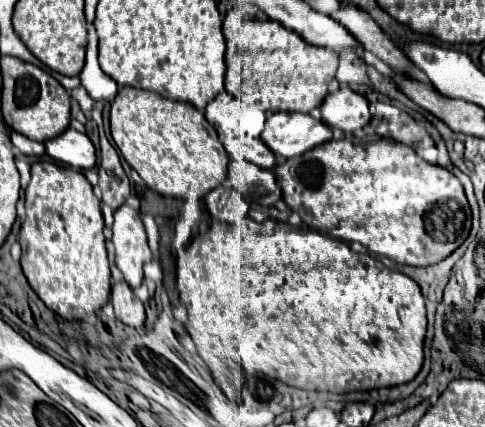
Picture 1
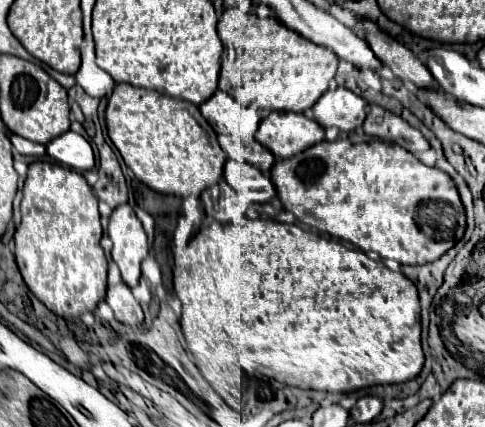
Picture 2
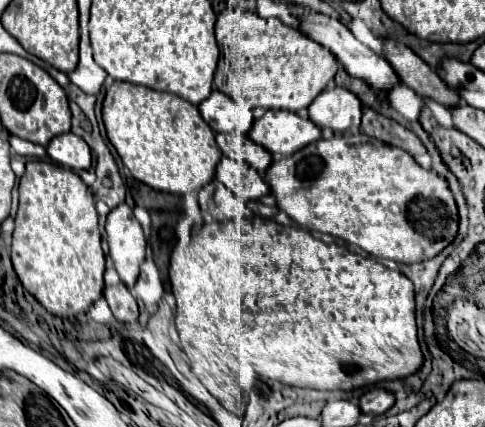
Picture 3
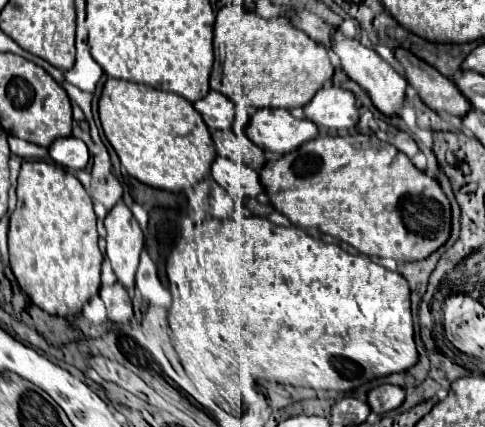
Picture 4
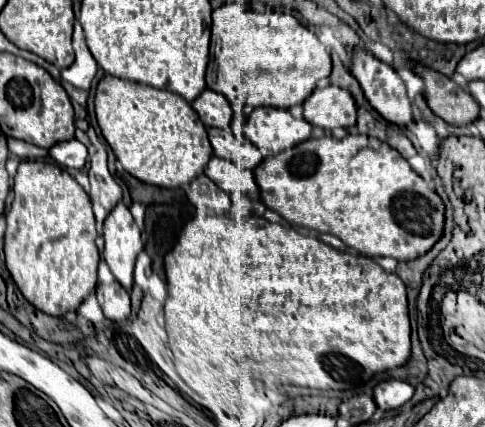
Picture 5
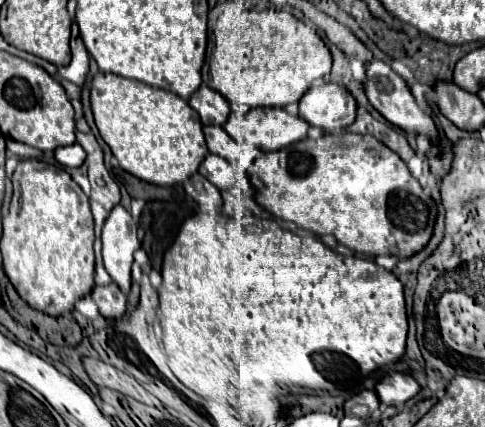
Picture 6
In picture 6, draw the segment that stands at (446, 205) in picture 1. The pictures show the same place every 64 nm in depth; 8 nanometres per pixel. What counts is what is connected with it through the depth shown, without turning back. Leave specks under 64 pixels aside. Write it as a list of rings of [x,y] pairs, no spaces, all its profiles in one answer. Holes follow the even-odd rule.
[[[324,134],[318,140],[306,138],[306,140],[300,140],[296,144],[290,144],[288,148],[282,148],[278,152],[262,154],[260,158],[256,158],[256,162],[252,164],[252,168],[248,170],[248,174],[250,174],[250,182],[252,182],[254,190],[256,190],[256,202],[262,208],[266,208],[268,212],[272,212],[276,218],[294,222],[296,226],[300,226],[304,230],[310,230],[314,234],[332,234],[332,236],[338,238],[340,244],[348,246],[350,250],[354,250],[358,254],[368,254],[368,256],[380,256],[380,254],[384,254],[384,256],[396,256],[396,258],[414,256],[416,252],[420,252],[430,242],[430,238],[434,234],[434,224],[436,224],[436,216],[438,216],[438,204],[434,202],[432,196],[428,196],[424,192],[424,188],[420,186],[420,182],[410,174],[410,170],[404,164],[404,160],[400,160],[400,156],[396,152],[392,152],[386,144],[380,144],[380,140],[376,140],[374,136],[344,134],[344,136],[336,136],[336,140],[334,140],[330,134]]]

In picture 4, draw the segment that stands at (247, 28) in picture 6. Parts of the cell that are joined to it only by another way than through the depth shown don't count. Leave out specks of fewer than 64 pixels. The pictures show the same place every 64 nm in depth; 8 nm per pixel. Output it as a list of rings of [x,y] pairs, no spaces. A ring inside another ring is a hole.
[[[228,4],[218,12],[216,30],[226,30],[226,56],[222,64],[222,88],[230,100],[246,96],[254,108],[302,108],[326,80],[334,66],[328,50],[308,34],[290,26],[286,18],[260,18],[256,12]]]

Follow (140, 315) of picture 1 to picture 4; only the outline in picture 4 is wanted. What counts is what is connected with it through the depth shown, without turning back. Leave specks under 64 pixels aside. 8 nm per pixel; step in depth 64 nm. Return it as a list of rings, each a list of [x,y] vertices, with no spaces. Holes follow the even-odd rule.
[[[122,284],[102,286],[100,298],[104,300],[104,304],[108,308],[108,318],[112,322],[130,322],[134,318],[132,300],[130,300],[130,296]]]

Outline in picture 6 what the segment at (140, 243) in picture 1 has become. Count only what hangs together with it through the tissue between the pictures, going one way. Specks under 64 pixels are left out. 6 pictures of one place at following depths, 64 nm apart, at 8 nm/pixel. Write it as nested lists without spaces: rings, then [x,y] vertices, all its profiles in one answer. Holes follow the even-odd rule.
[[[116,206],[102,226],[102,258],[108,274],[120,286],[122,292],[130,292],[130,268],[134,252],[140,248],[136,224],[124,206]]]

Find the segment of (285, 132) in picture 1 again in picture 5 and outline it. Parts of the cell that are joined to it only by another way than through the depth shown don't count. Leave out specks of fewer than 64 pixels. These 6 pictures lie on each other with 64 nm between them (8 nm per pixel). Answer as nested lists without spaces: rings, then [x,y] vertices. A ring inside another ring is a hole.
[[[256,108],[240,128],[240,136],[250,140],[260,150],[284,152],[312,136],[312,126],[306,120],[296,120],[288,110]]]

